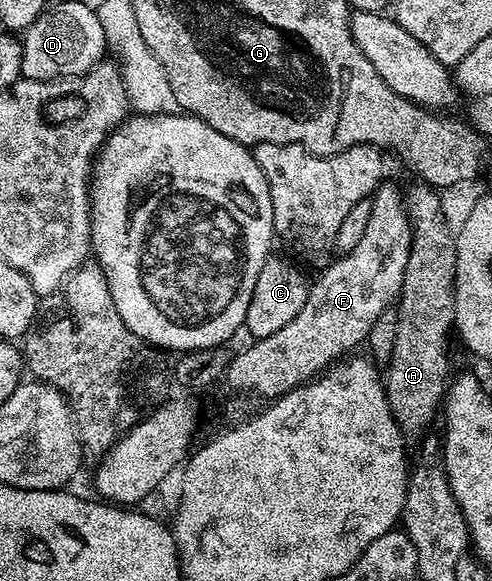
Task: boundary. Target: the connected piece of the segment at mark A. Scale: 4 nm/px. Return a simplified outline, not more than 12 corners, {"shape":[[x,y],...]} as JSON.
{"shape":[[404,190],[413,242],[384,374],[402,434],[447,392],[457,243],[442,194]]}

